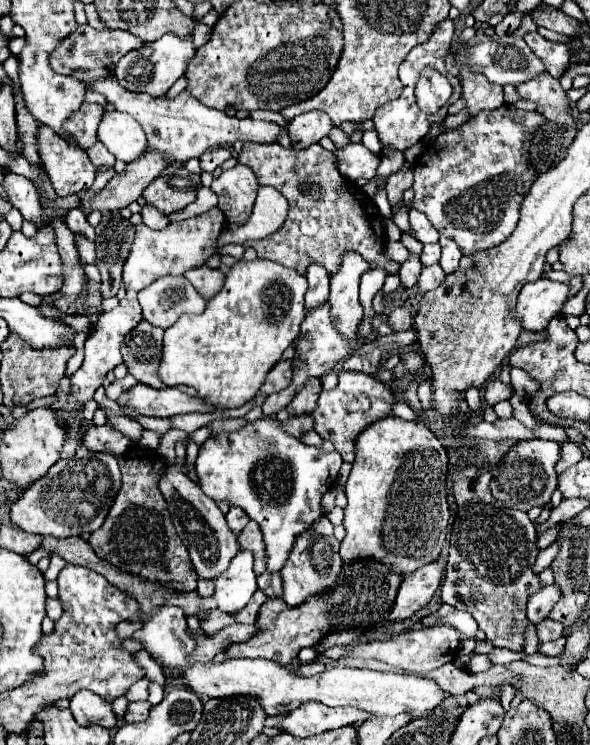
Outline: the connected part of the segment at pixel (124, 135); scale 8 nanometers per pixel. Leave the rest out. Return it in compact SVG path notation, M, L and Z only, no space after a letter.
M118 111L104 113L98 127L98 139L116 159L124 163L140 159L148 147L146 133L140 127L140 123L128 113L118 113Z

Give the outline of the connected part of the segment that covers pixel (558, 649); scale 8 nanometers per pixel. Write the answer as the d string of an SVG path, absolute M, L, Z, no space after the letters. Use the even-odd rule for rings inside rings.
M562 637L556 639L556 641L540 643L538 653L540 653L540 655L548 655L548 657L558 657L558 653L562 653Z

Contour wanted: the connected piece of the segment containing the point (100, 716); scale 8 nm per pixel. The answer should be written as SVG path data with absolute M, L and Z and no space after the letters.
M80 689L72 699L70 699L70 711L76 717L80 725L90 725L96 723L100 727L114 727L116 717L112 711L112 705L102 701L98 695L94 695L88 689Z

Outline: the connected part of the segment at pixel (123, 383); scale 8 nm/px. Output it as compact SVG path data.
M130 374L123 379L116 379L106 390L106 396L109 399L117 400L122 393L133 387L137 383L136 379Z

